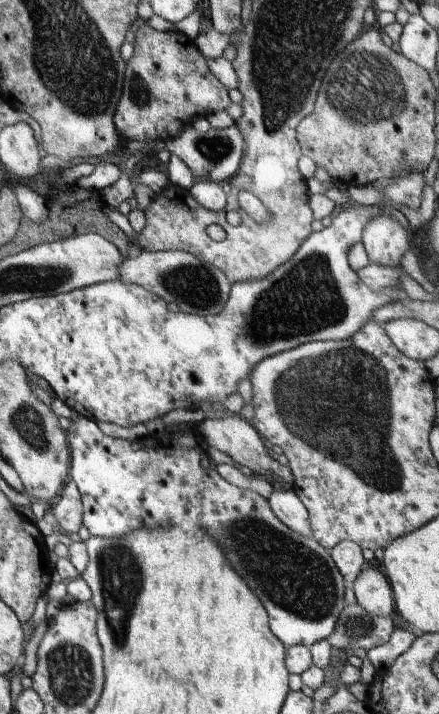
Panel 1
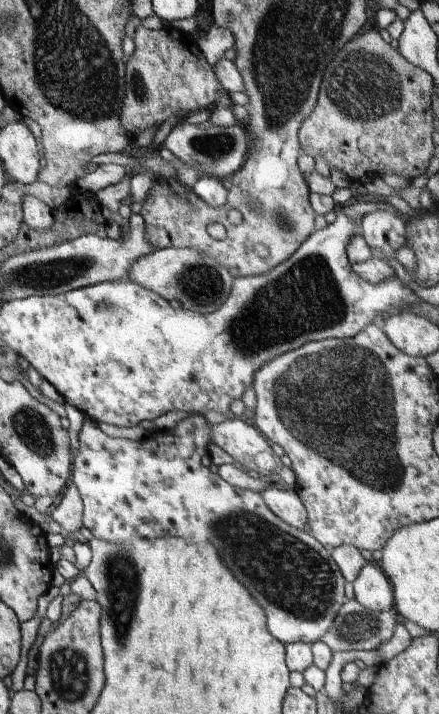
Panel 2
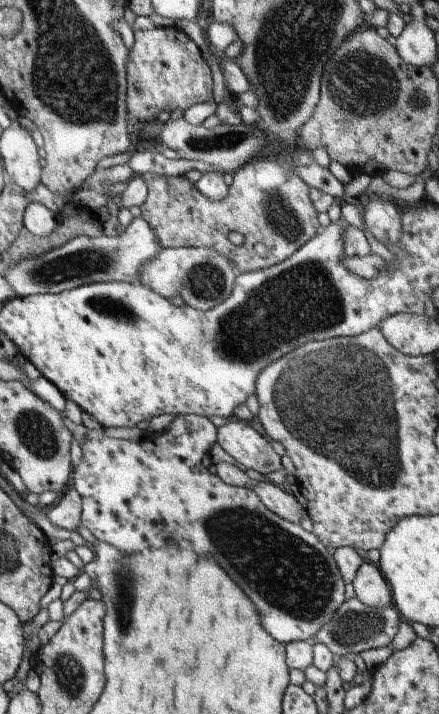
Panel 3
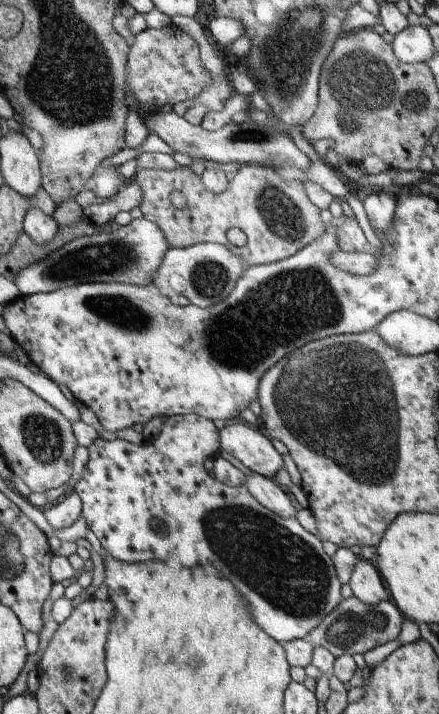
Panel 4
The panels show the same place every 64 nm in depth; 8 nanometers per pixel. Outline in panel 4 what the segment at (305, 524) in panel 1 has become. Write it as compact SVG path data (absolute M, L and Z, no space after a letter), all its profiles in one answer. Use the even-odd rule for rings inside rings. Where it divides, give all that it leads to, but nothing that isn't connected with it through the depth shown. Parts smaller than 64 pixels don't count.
M249 474L243 482L243 486L251 492L251 496L261 502L267 510L279 514L281 518L295 518L297 512L291 504L291 498L287 494L283 494L283 490L279 488L277 482L263 478L259 474Z

